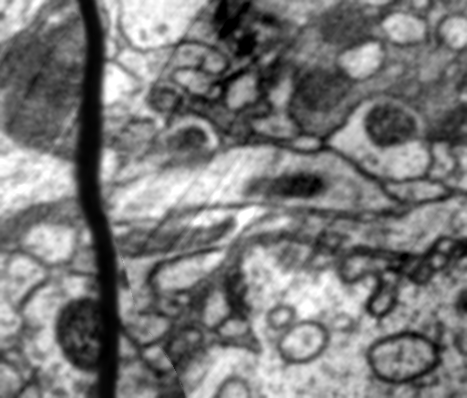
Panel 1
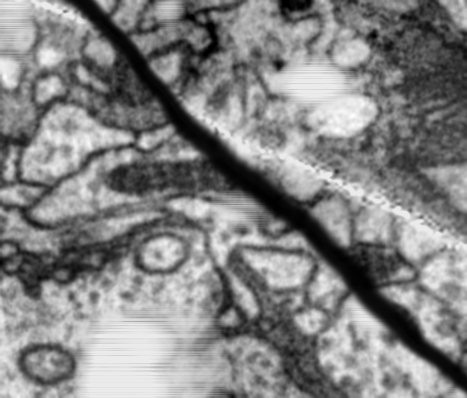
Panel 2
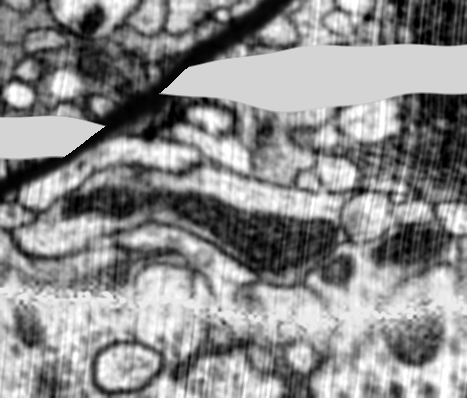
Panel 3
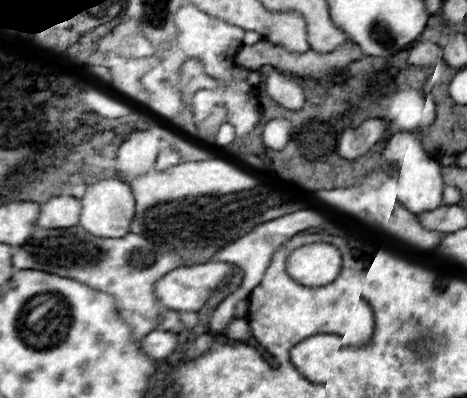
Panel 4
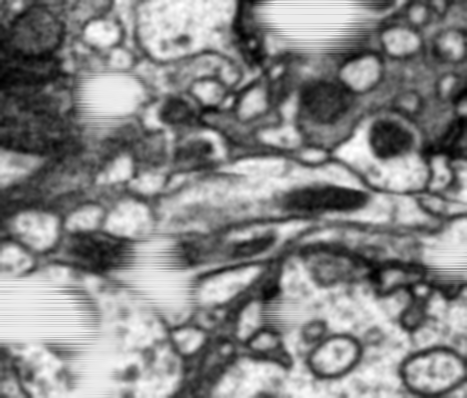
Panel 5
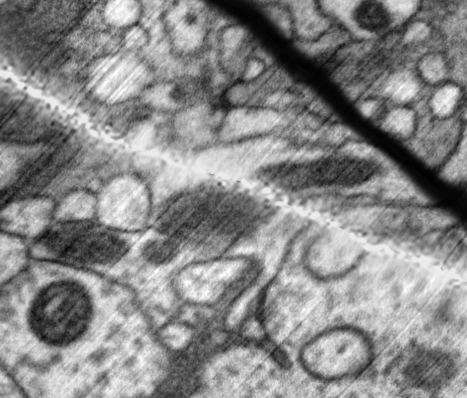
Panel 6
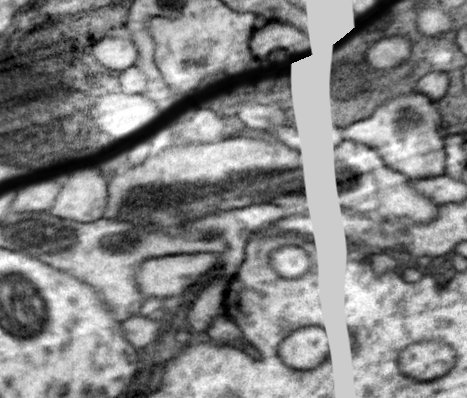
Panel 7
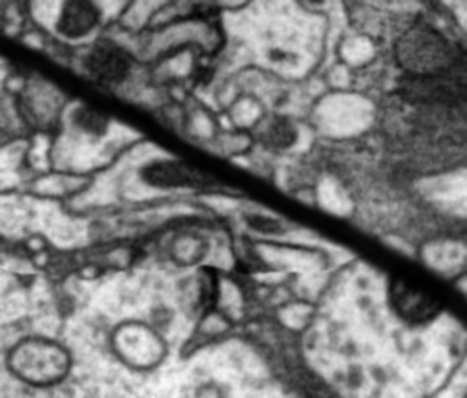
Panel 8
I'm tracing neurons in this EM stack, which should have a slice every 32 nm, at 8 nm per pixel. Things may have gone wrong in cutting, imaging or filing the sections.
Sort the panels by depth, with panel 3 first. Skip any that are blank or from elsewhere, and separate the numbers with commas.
3, 4, 6, 2, 7, 8, 5, 1

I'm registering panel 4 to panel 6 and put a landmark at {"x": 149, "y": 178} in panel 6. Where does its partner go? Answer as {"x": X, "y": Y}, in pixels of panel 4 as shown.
{"x": 134, "y": 186}

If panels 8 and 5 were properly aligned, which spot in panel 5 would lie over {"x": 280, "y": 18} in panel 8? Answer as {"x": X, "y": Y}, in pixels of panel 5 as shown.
{"x": 179, "y": 6}

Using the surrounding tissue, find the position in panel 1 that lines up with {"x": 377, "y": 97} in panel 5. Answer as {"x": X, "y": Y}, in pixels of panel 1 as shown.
{"x": 377, "y": 85}

